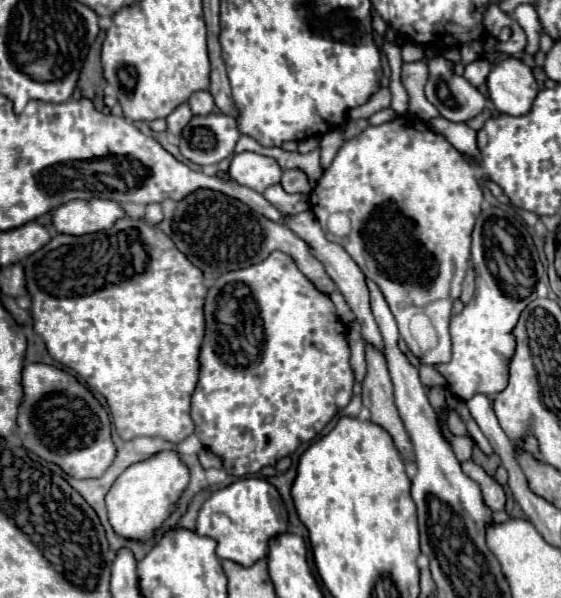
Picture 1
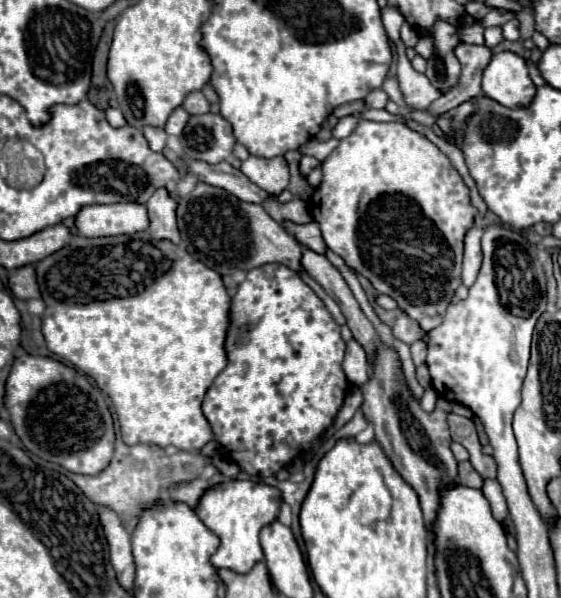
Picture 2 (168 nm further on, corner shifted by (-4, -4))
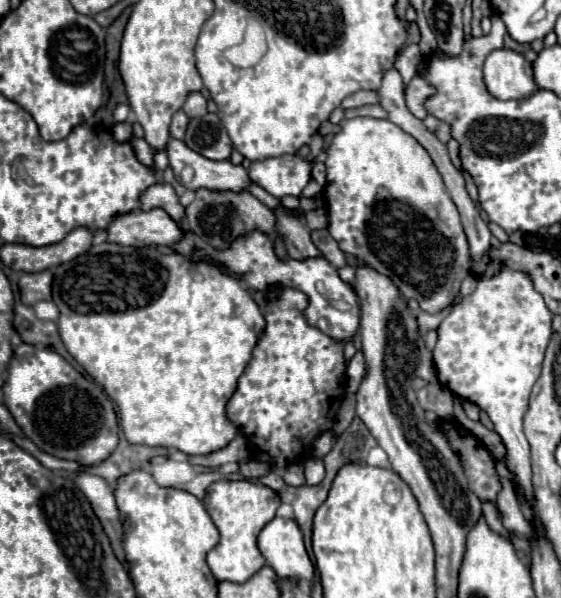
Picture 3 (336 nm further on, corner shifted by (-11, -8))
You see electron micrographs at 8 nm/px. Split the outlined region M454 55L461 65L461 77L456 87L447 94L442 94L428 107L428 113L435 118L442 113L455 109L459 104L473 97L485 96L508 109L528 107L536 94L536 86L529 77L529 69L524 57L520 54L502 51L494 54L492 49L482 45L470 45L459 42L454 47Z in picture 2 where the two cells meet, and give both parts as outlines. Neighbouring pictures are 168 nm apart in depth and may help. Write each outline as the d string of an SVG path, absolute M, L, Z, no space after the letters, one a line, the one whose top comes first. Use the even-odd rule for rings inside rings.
M459 42L454 47L455 58L461 65L461 77L456 87L429 105L427 111L431 117L441 116L468 99L482 96L482 73L493 59L493 54L492 49L482 45Z
M502 51L482 73L482 94L508 109L528 107L536 94L529 69L520 54Z

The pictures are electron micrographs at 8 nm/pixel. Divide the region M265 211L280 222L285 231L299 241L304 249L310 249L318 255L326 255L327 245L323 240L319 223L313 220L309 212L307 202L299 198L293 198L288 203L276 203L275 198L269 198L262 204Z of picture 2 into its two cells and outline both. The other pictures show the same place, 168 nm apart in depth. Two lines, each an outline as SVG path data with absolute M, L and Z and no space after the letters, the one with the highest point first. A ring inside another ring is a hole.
M269 198L269 200L264 201L262 206L269 213L269 216L278 222L291 220L303 224L313 220L307 202L299 198L293 198L292 201L284 204L276 203L275 198Z
M286 220L280 222L280 225L284 227L289 235L299 241L302 248L310 249L310 251L314 251L318 255L326 255L328 248L323 240L317 221L311 220L309 223L300 224Z

